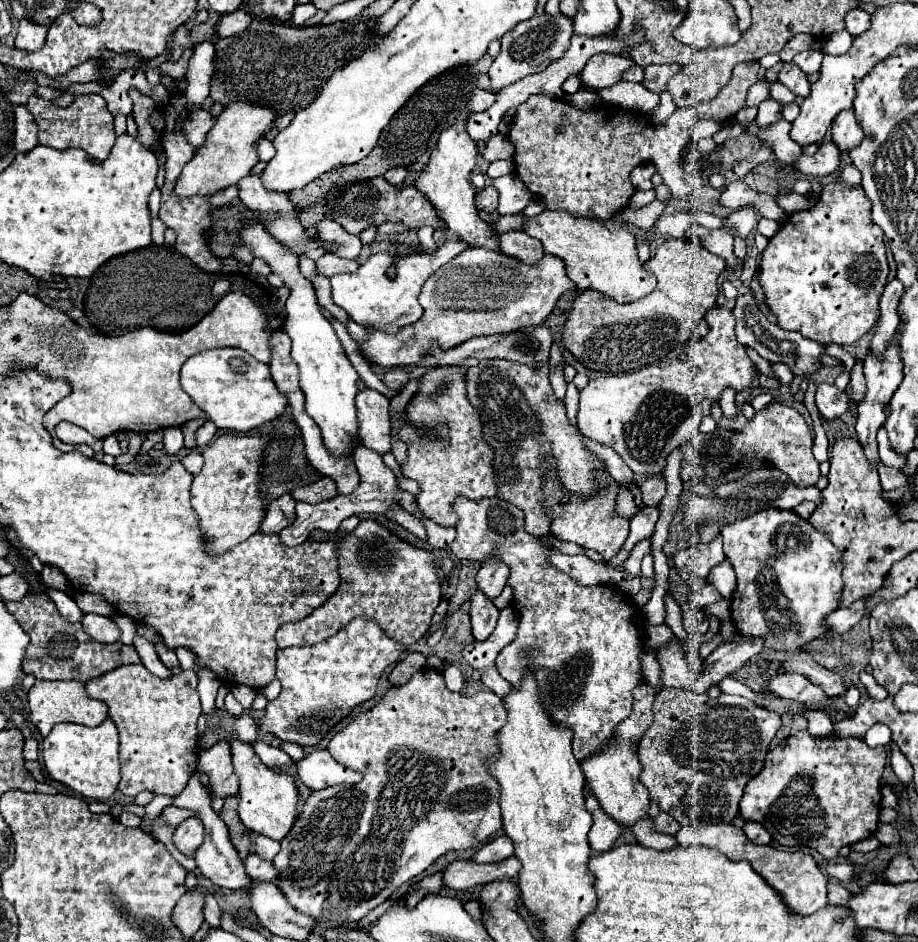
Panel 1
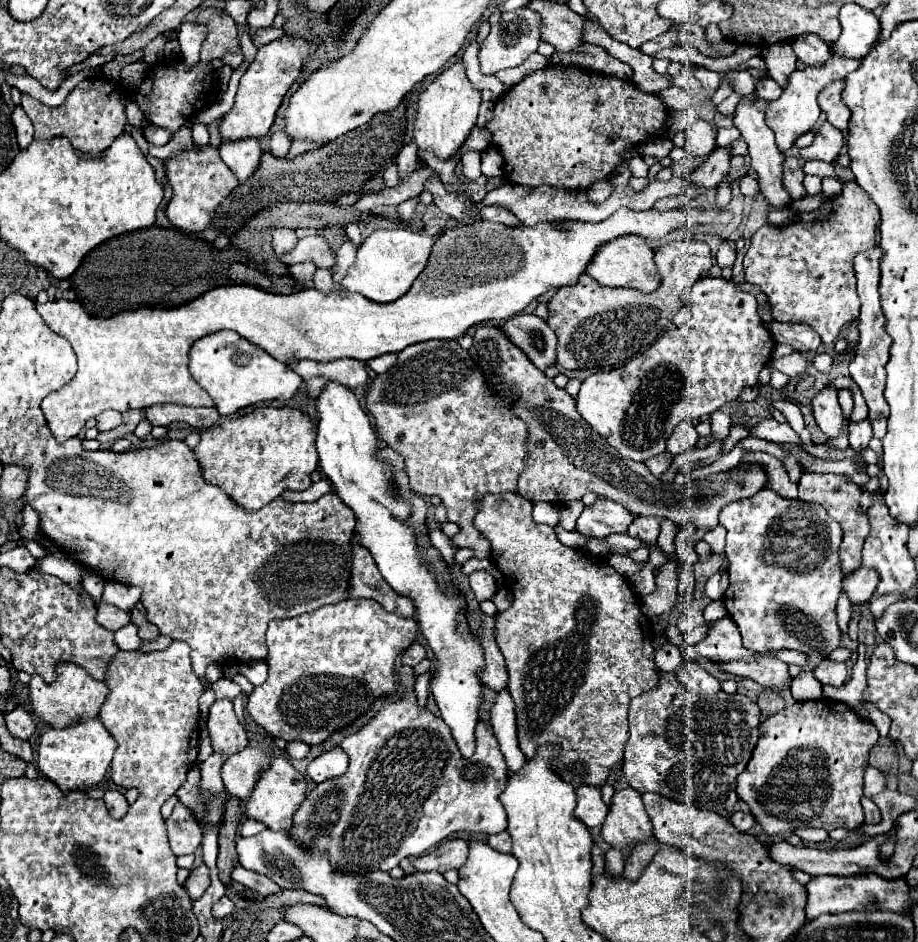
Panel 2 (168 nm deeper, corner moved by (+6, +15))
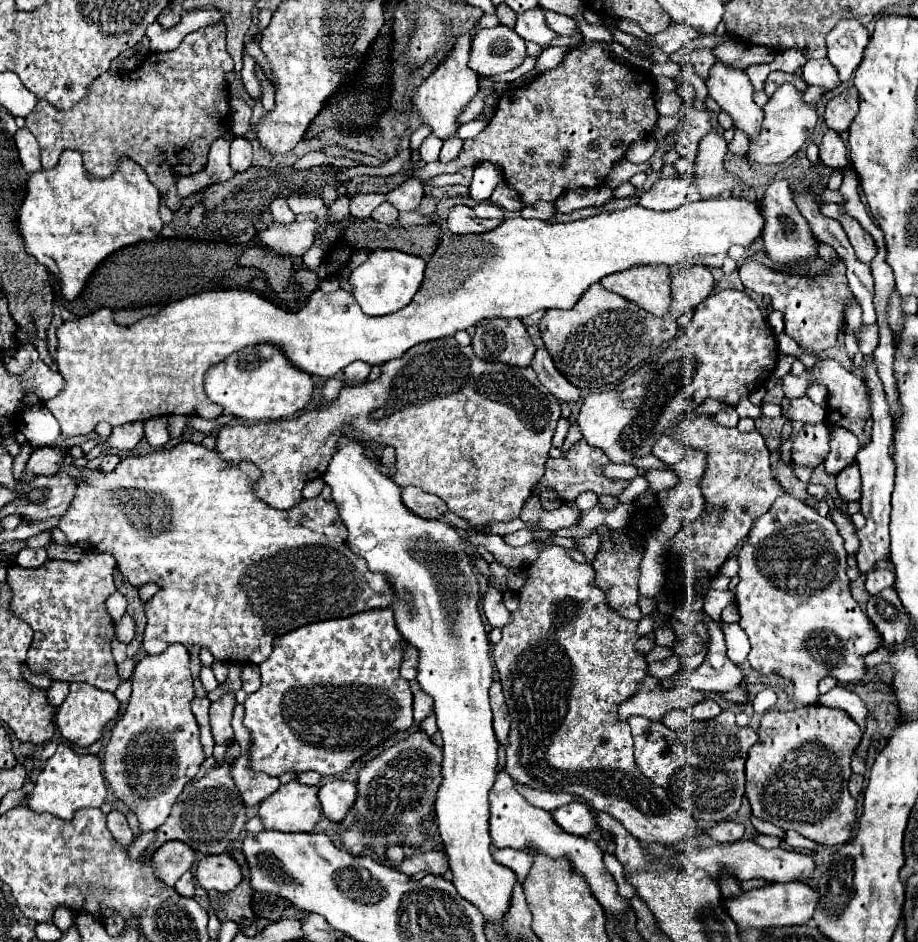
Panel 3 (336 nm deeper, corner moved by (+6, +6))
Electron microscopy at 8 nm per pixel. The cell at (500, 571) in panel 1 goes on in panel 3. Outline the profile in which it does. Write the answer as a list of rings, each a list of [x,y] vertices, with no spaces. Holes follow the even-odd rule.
[[[489,587],[483,593],[481,605],[483,605],[483,613],[485,613],[491,627],[503,627],[509,623],[511,613],[505,609],[505,605],[501,601],[501,593],[495,587]]]

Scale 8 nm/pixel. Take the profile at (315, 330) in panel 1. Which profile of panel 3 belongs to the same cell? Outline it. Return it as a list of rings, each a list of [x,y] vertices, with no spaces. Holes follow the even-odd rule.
[[[345,427],[337,439],[337,451],[333,453],[323,481],[333,491],[333,501],[339,507],[339,515],[349,529],[349,549],[363,557],[369,569],[383,573],[393,589],[393,613],[401,635],[419,649],[419,673],[417,683],[433,699],[437,727],[443,735],[443,783],[437,791],[437,827],[443,837],[445,851],[449,855],[451,871],[455,875],[453,885],[457,893],[473,903],[489,925],[503,921],[503,915],[511,909],[513,885],[517,875],[491,857],[489,837],[489,789],[495,783],[497,773],[497,737],[491,723],[489,687],[493,683],[493,667],[489,655],[489,639],[481,615],[477,611],[479,585],[473,575],[469,557],[469,545],[461,539],[459,531],[441,519],[421,519],[405,507],[401,501],[401,487],[381,471],[381,463],[375,457],[367,457],[367,443],[357,439],[353,427]]]

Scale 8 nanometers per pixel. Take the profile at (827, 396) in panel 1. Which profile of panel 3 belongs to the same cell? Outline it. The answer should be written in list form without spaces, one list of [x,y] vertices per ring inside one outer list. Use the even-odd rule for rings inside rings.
[[[825,421],[825,427],[829,431],[829,455],[825,459],[825,471],[827,473],[839,473],[841,469],[845,469],[847,465],[851,465],[855,461],[855,455],[859,451],[859,441],[853,433],[841,429],[841,427],[835,427],[835,425],[829,425]]]

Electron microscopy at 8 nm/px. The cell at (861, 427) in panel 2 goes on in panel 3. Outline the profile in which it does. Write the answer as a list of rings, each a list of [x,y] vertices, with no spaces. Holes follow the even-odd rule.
[[[855,463],[837,475],[837,491],[841,493],[843,501],[857,501],[861,497],[861,475]]]

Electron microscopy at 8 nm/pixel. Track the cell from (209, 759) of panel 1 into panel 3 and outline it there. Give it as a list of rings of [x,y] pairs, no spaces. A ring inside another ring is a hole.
[[[227,693],[219,701],[211,703],[211,731],[217,745],[229,745],[233,741],[233,727],[231,727],[231,713],[235,709],[235,695]]]

